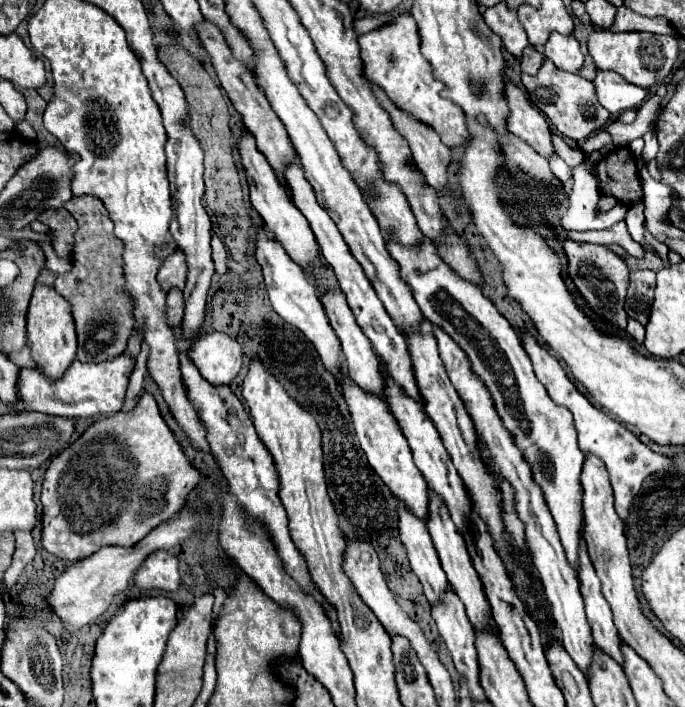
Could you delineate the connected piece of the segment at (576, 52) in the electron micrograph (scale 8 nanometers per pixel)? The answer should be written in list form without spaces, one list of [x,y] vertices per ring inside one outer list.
[[[552,32],[548,42],[544,44],[544,56],[566,72],[578,72],[578,68],[584,64],[578,40],[574,36],[564,36],[556,32]]]

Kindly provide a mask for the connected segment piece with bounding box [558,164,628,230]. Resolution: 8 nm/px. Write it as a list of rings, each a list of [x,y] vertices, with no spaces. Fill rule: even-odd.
[[[584,164],[572,168],[574,172],[574,188],[568,196],[568,208],[560,220],[560,228],[566,230],[602,230],[612,228],[618,220],[626,218],[628,206],[618,202],[612,210],[604,214],[596,214],[600,190],[598,180]]]

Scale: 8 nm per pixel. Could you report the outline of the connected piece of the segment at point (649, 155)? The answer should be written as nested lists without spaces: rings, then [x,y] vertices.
[[[651,130],[648,131],[644,136],[643,140],[645,143],[645,147],[642,152],[642,158],[645,160],[651,160],[654,159],[657,155],[658,149],[659,149],[659,143],[657,140],[656,133]]]

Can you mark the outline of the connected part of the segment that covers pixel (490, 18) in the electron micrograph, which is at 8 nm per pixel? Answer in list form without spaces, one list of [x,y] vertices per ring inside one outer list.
[[[500,2],[500,4],[496,4],[496,6],[486,8],[484,20],[488,22],[490,30],[502,38],[504,48],[506,48],[510,54],[514,54],[516,58],[520,58],[520,56],[522,56],[522,50],[524,50],[530,42],[528,42],[528,38],[526,38],[524,28],[522,28],[520,22],[518,22],[516,10],[514,10],[514,8],[508,8],[506,2]]]

